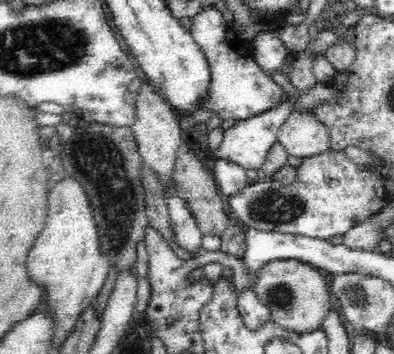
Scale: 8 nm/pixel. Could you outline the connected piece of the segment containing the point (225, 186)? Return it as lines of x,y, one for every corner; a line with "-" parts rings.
219,158
215,161
212,174
220,194
228,197
251,184
245,167
225,159

